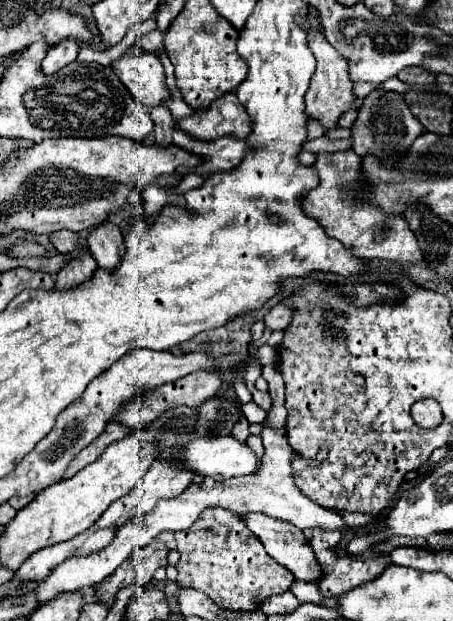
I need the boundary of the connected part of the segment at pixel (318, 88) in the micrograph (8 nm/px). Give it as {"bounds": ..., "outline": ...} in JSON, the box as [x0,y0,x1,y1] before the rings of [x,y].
{"bounds":[295,17,355,129],"outline":[[[303,17],[303,19],[295,19],[305,31],[307,31],[307,37],[309,37],[309,47],[313,51],[313,55],[317,57],[317,71],[311,79],[311,87],[305,95],[305,105],[307,105],[307,115],[311,119],[317,119],[325,129],[333,129],[337,127],[337,119],[349,111],[353,107],[353,99],[355,99],[355,93],[353,93],[353,83],[349,79],[349,65],[347,65],[347,59],[343,59],[343,55],[339,55],[331,43],[327,43],[323,31],[321,31],[321,25],[317,21],[311,21],[311,17]]]}

